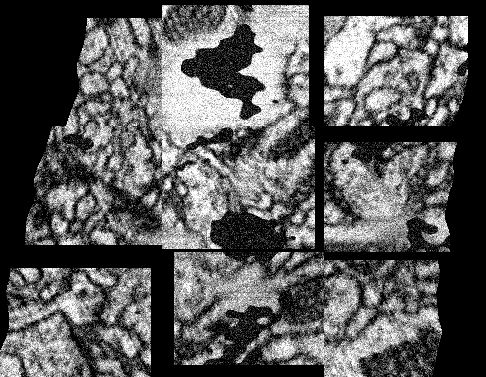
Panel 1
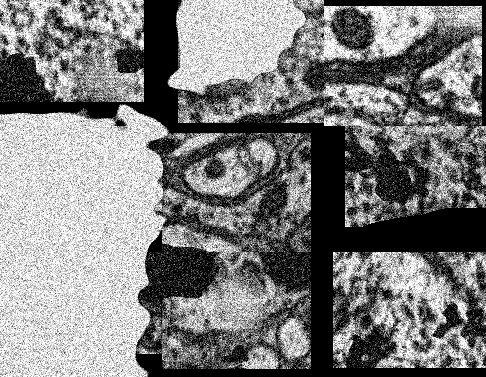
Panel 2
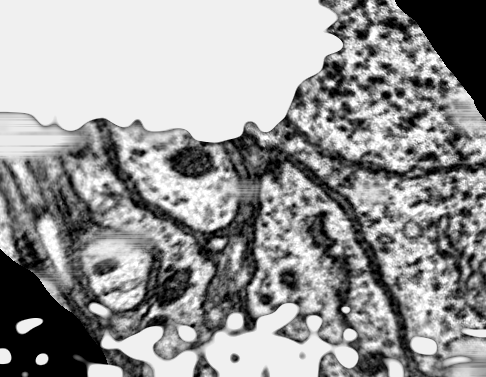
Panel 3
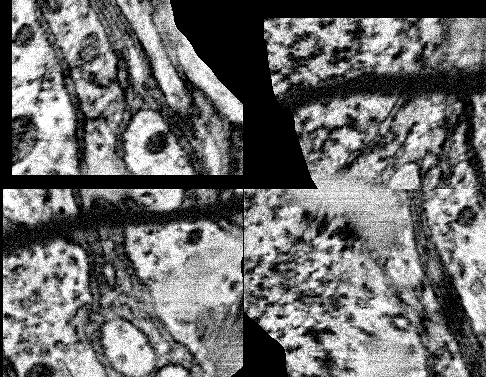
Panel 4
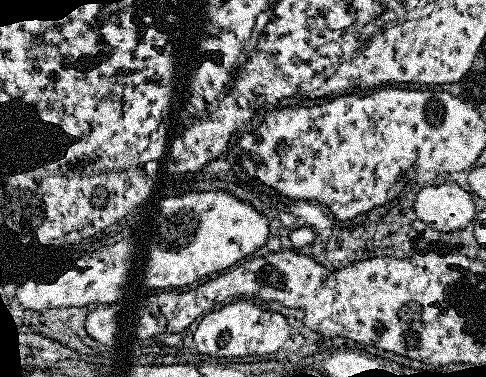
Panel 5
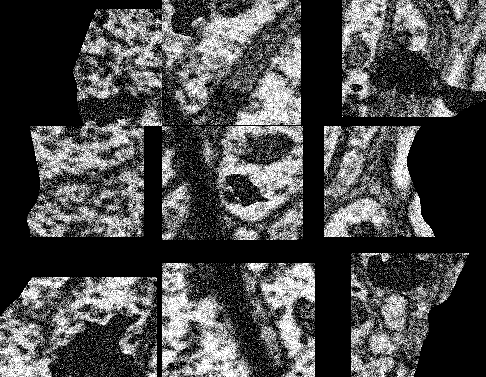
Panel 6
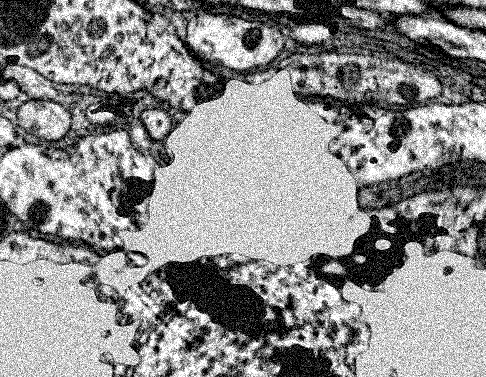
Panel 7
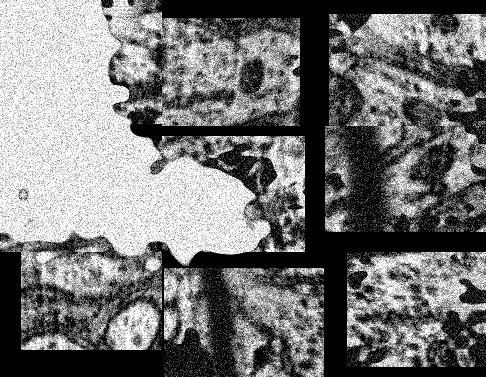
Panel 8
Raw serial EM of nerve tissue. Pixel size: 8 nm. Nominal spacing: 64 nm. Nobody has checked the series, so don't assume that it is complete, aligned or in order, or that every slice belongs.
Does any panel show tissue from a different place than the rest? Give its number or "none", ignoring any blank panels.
1

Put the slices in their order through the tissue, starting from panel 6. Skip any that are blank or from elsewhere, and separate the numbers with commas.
6, 8, 3, 2, 5, 4, 7

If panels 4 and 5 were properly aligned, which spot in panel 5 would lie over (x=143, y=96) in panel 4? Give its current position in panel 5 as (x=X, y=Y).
(x=186, y=347)

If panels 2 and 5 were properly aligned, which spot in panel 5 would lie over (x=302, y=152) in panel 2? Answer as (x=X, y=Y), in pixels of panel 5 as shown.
(x=313, y=322)

